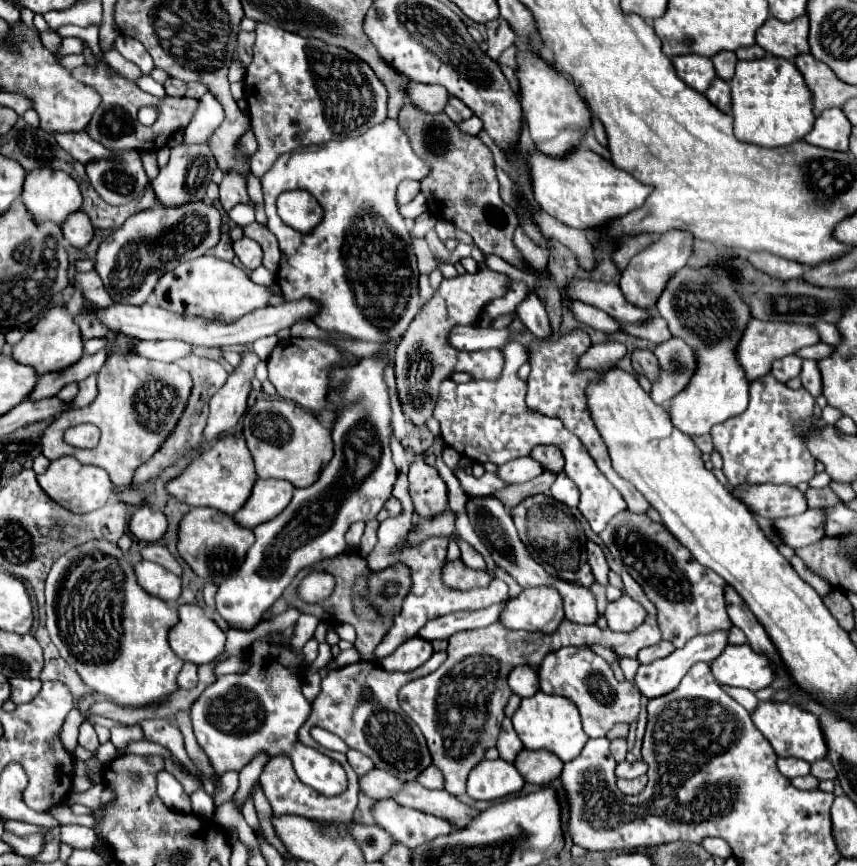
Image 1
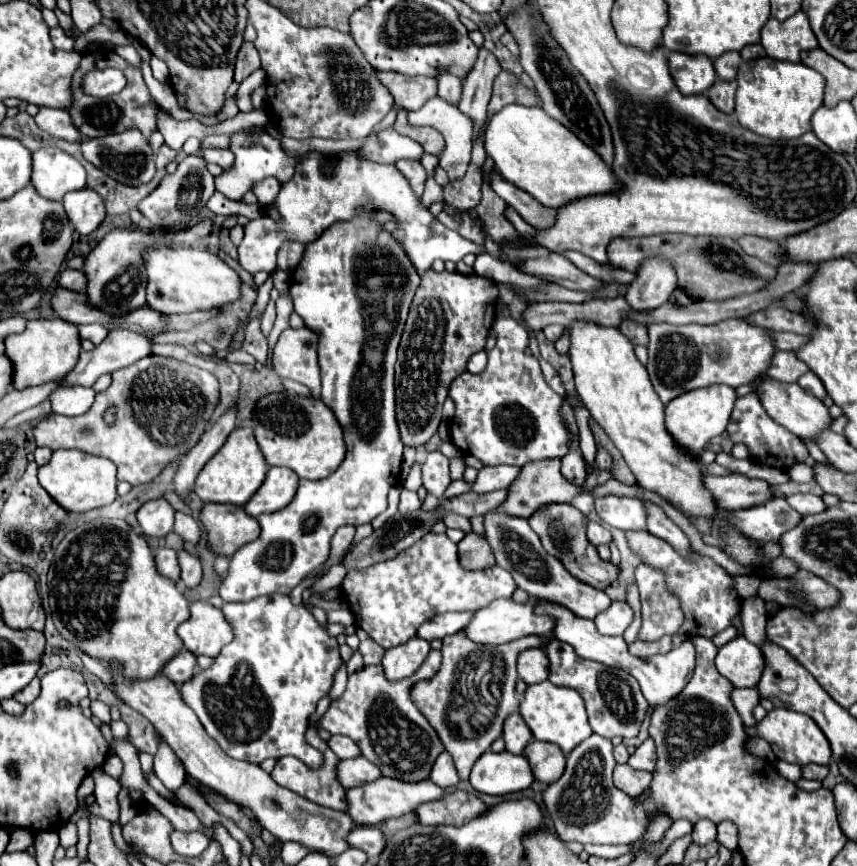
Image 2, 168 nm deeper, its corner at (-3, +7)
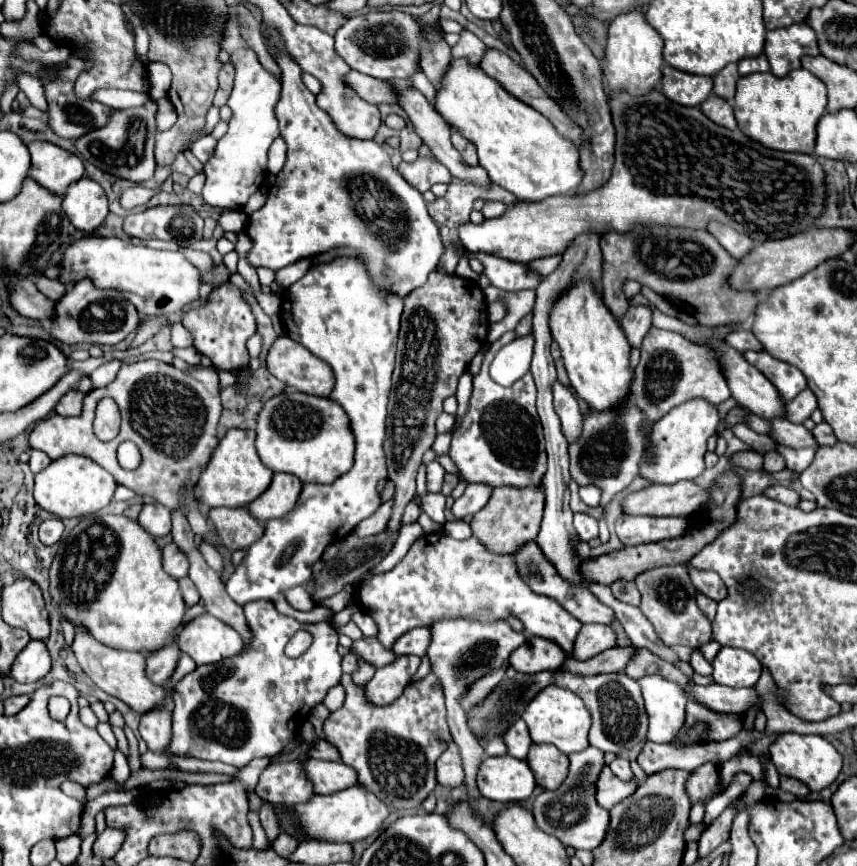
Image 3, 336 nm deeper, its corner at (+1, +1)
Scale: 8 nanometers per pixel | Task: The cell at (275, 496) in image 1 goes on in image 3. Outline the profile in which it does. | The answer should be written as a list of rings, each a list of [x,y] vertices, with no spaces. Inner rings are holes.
[[[274,473],[270,487],[248,505],[248,511],[262,521],[262,525],[270,519],[278,519],[288,515],[302,491],[302,481],[290,473]]]

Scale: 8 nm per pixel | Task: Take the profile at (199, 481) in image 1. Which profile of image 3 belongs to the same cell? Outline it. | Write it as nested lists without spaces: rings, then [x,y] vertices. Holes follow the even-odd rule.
[[[248,429],[226,431],[194,489],[194,495],[200,503],[208,507],[246,507],[268,489],[274,471],[262,465],[262,461],[258,459],[258,453],[254,449],[254,439],[256,433]]]

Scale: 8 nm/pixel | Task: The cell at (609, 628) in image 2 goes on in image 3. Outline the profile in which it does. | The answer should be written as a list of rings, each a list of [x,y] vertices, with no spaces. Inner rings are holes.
[[[582,625],[572,649],[572,659],[588,661],[614,645],[616,645],[616,633],[610,625]]]

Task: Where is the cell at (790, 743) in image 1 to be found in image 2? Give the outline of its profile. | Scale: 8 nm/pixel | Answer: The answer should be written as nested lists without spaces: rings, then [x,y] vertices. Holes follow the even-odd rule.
[[[774,707],[762,721],[758,721],[754,727],[746,727],[748,735],[758,735],[766,739],[774,751],[774,755],[786,763],[798,763],[798,765],[808,765],[808,763],[818,763],[818,765],[828,765],[830,761],[830,743],[820,731],[820,727],[812,721],[808,715],[800,715],[796,711],[788,711],[782,707]]]

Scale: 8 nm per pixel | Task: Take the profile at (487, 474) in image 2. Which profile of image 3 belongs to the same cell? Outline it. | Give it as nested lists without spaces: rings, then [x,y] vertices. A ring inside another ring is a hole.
[[[468,483],[464,495],[454,501],[454,505],[452,505],[452,515],[454,515],[456,519],[464,519],[466,515],[478,513],[478,511],[486,505],[490,491],[492,491],[492,487],[488,487],[488,485]]]

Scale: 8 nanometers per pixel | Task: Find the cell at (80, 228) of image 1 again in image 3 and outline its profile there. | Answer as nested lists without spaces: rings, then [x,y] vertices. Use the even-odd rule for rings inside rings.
[[[82,177],[80,181],[76,181],[76,185],[68,187],[62,209],[68,213],[70,223],[76,229],[92,233],[108,215],[108,199],[104,189],[96,181]]]

